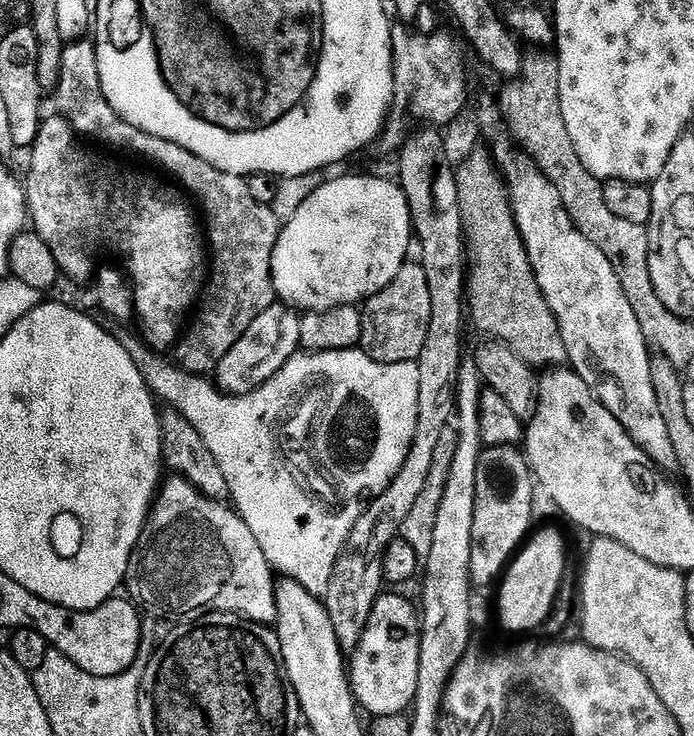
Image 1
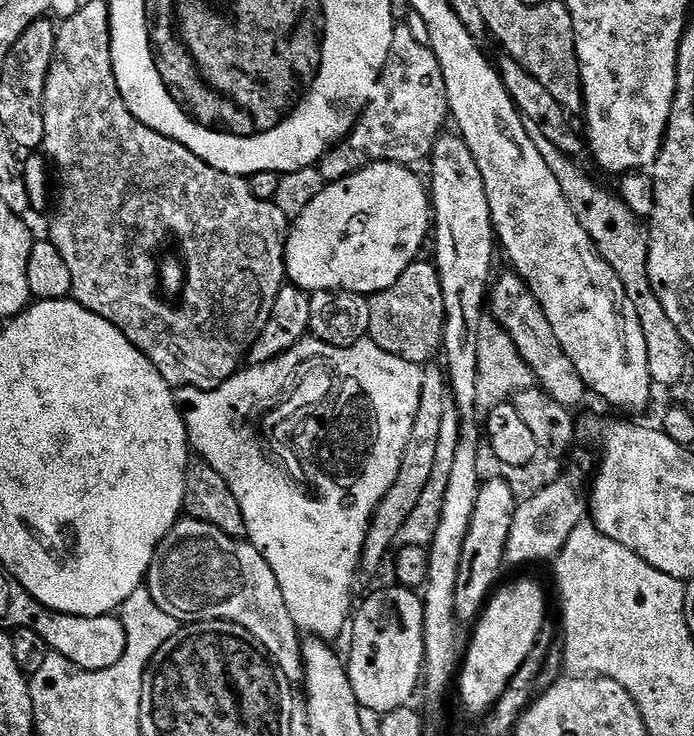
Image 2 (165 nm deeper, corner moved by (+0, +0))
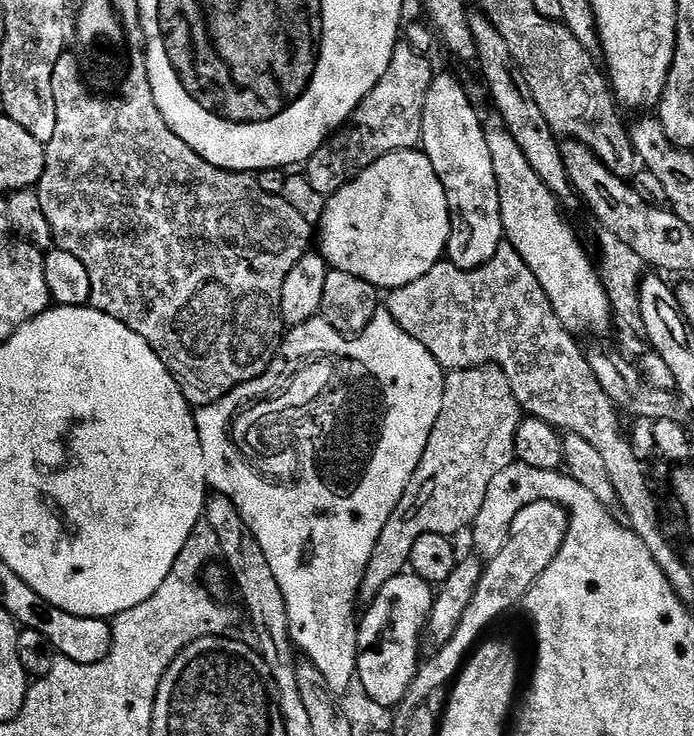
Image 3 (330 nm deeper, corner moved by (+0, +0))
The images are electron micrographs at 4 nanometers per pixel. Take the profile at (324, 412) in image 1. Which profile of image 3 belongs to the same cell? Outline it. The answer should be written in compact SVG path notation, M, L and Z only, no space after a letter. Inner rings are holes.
M377 310L374 318L355 338L349 338L345 333L334 330L334 326L330 326L322 318L315 318L293 327L284 338L281 344L279 341L270 366L257 380L238 386L218 402L207 404L195 413L196 429L198 438L202 442L202 462L209 489L234 502L238 514L242 514L242 522L246 522L252 537L256 539L258 546L262 546L262 554L266 562L270 562L270 570L274 573L274 578L278 581L286 602L288 634L293 645L299 652L301 650L305 655L303 657L319 670L324 681L330 678L330 682L334 684L336 678L332 678L330 672L332 668L342 668L340 680L344 684L348 680L348 668L352 668L352 664L357 664L359 652L356 604L358 605L360 595L360 583L364 580L368 563L374 554L374 546L382 534L382 526L386 526L390 514L394 514L411 476L416 473L422 462L428 439L442 410L446 372L440 367L434 354L430 354L430 350L426 350L426 346L422 346L418 338L410 338L410 334L406 334L406 330L402 330L402 326L394 322L394 318L387 310Z

